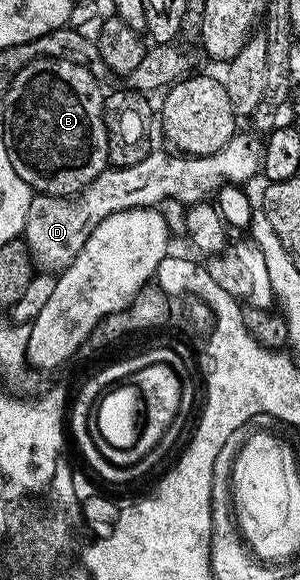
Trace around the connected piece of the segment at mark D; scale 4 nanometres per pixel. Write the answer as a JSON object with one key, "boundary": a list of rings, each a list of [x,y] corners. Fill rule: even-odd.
{"boundary":[[[236,132],[225,148],[211,156],[171,155],[154,150],[139,163],[108,167],[74,198],[34,194],[26,212],[23,232],[23,241],[30,251],[32,264],[45,273],[66,269],[80,253],[97,224],[117,211],[154,208],[166,199],[178,199],[186,205],[195,204],[208,200],[213,191],[222,190],[226,185],[239,187],[247,183],[243,181],[260,172],[264,147],[258,136],[247,133]]]}

